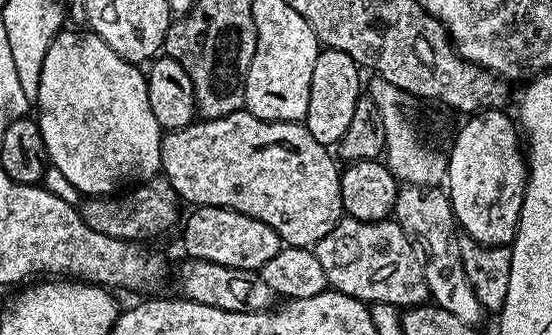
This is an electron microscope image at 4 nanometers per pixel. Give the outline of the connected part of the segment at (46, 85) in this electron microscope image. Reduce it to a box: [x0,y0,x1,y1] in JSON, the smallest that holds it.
[34,29,162,196]

